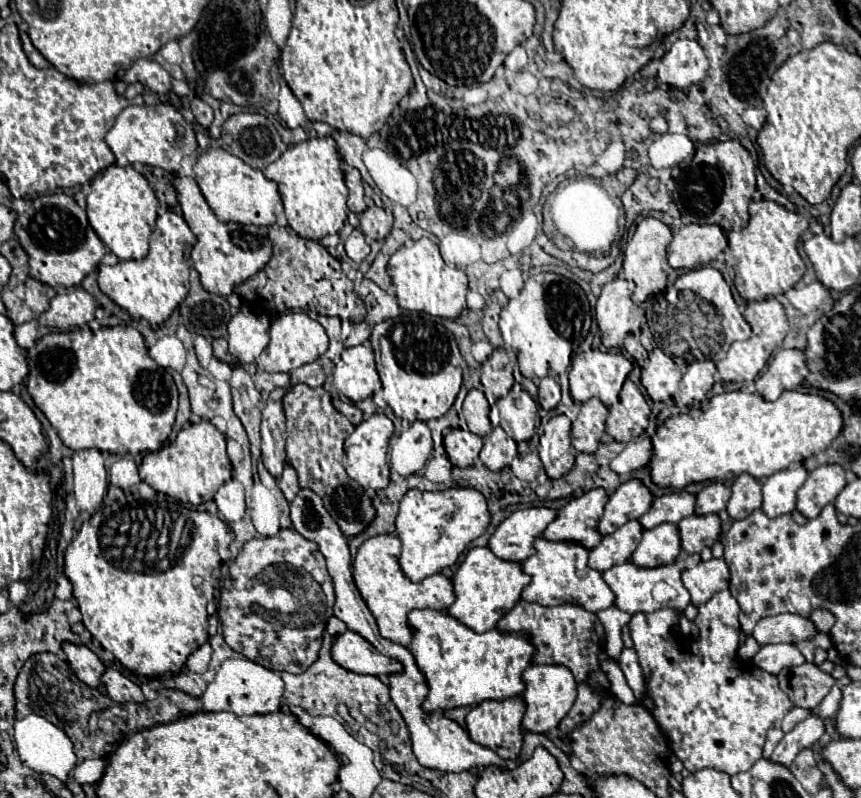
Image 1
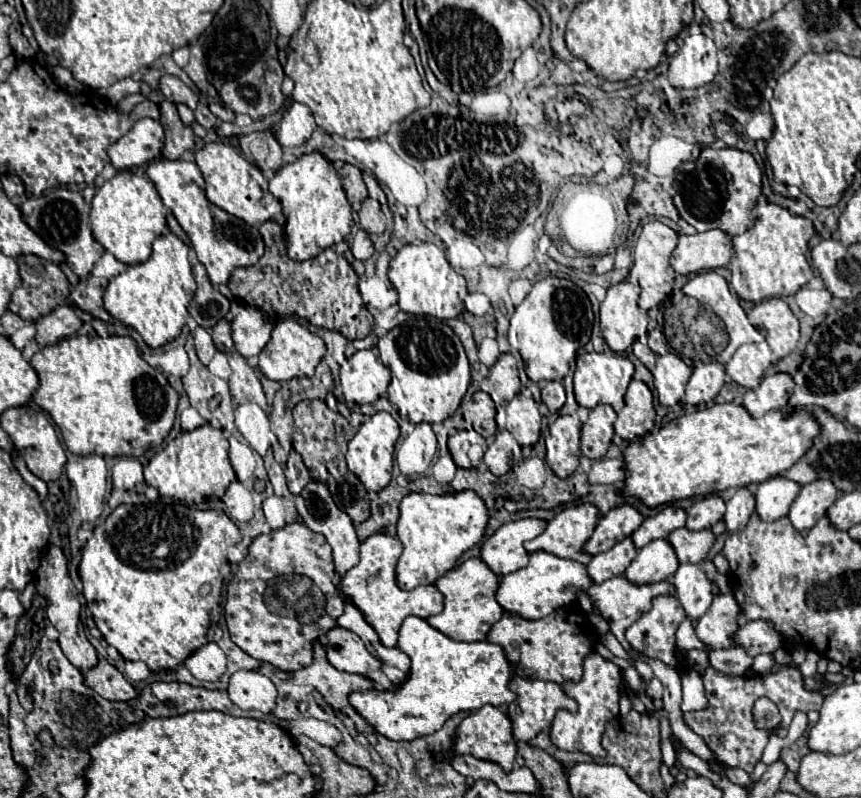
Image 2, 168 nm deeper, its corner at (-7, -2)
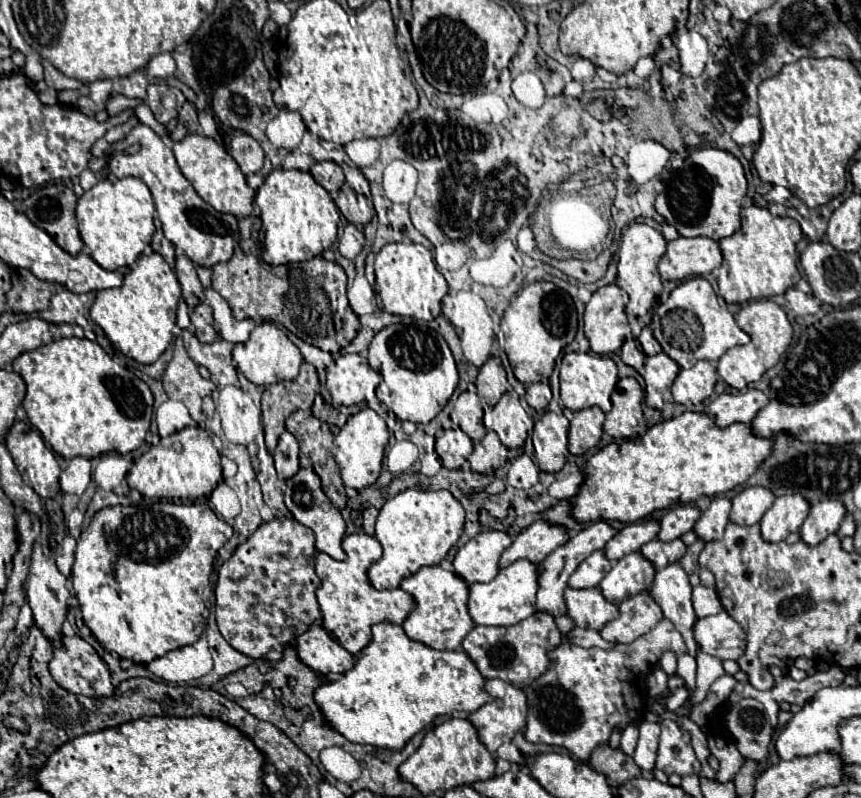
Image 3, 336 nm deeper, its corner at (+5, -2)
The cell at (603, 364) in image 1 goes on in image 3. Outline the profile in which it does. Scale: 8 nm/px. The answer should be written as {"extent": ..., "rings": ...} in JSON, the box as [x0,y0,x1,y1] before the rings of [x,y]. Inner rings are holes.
{"extent":[560,353,617,413],"rings":[[[565,353],[563,361],[561,361],[560,373],[560,406],[562,408],[571,409],[571,411],[579,411],[585,407],[601,407],[605,413],[611,411],[611,393],[617,385],[617,365],[613,363],[613,359],[597,355],[597,353]]]}

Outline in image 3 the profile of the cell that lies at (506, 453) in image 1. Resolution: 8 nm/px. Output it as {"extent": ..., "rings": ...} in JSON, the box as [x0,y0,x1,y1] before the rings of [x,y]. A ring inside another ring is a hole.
{"extent":[469,431,507,475],"rings":[[[487,431],[487,435],[479,443],[475,443],[473,453],[469,455],[471,469],[485,475],[491,475],[505,463],[507,463],[507,447],[499,441],[495,431]]]}

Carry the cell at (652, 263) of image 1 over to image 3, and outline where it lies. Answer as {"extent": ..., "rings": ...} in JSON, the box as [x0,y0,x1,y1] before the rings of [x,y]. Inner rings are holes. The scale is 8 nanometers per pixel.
{"extent":[617,223,667,319],"rings":[[[631,223],[623,235],[621,249],[619,249],[619,275],[617,275],[617,285],[627,291],[629,295],[629,305],[627,305],[627,315],[631,319],[643,317],[647,311],[651,311],[661,295],[661,279],[657,271],[657,263],[663,257],[667,249],[667,243],[659,231],[645,223]]]}

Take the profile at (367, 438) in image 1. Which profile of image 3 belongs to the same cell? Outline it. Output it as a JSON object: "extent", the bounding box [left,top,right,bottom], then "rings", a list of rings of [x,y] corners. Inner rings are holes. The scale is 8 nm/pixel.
{"extent":[331,409,389,491],"rings":[[[361,409],[359,413],[355,413],[347,419],[347,423],[341,427],[339,435],[335,437],[335,443],[331,449],[331,455],[341,469],[345,487],[353,487],[353,489],[361,491],[377,481],[377,477],[381,473],[387,443],[389,443],[387,425],[373,409]]]}

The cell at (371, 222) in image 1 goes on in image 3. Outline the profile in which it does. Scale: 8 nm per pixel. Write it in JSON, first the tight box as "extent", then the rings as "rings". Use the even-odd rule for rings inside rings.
{"extent":[335,185,373,227],"rings":[[[343,185],[339,189],[339,197],[335,199],[335,205],[343,213],[343,217],[357,227],[367,225],[373,217],[373,211],[367,205],[367,199],[363,195],[357,195],[349,185]]]}

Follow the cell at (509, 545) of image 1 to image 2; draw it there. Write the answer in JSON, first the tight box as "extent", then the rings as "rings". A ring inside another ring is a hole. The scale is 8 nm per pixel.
{"extent":[481,519,545,575],"rings":[[[519,519],[507,525],[501,525],[481,549],[481,559],[497,573],[507,575],[529,563],[529,553],[525,543],[543,533],[545,519]]]}

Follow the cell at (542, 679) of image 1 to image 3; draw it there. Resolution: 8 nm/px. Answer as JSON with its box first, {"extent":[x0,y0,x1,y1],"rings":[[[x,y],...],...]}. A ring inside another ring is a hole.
{"extent":[467,679,527,753],"rings":[[[487,679],[485,689],[487,689],[487,693],[491,697],[495,697],[495,701],[491,701],[485,707],[469,713],[467,721],[471,721],[475,725],[475,729],[479,733],[479,741],[487,747],[487,751],[495,753],[499,745],[509,743],[517,731],[525,729],[527,705],[525,705],[525,693],[521,689],[517,689],[517,687],[513,687],[511,683],[503,681],[503,679]]]}

